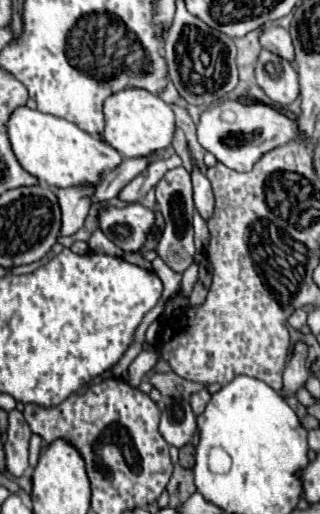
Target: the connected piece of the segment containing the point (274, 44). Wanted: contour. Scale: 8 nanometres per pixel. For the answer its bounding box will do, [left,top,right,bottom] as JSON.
[260,26,296,68]

